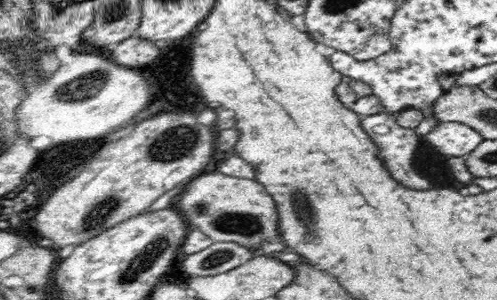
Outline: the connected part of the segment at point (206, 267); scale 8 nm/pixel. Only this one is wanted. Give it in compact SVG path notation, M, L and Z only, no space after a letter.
M213 242L191 255L186 255L182 266L188 276L216 276L228 272L258 255L264 255L261 249L246 248L234 242Z

